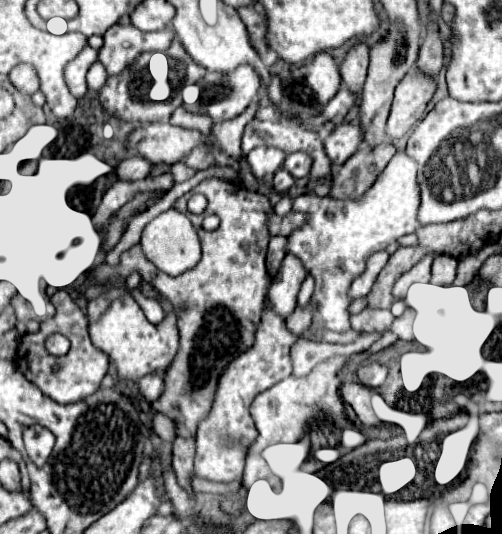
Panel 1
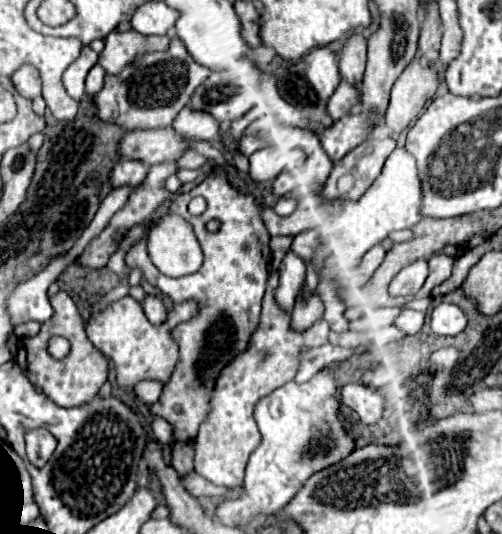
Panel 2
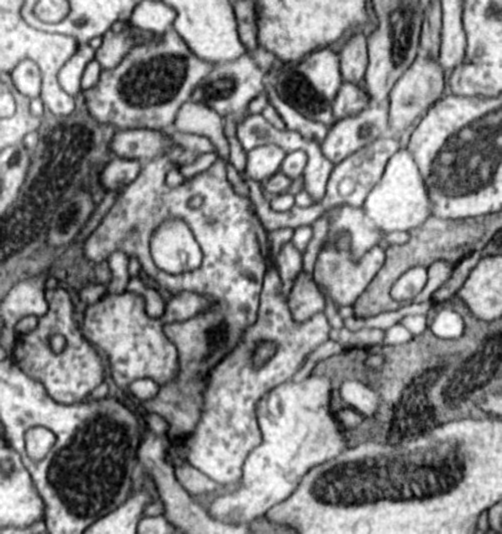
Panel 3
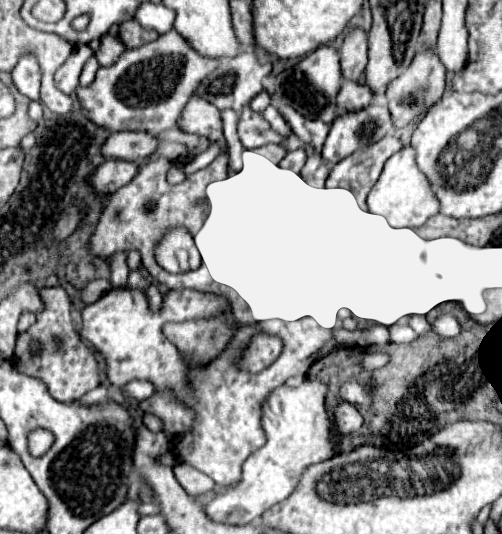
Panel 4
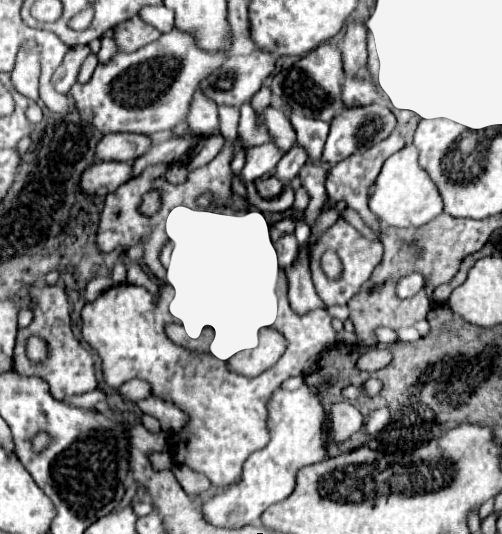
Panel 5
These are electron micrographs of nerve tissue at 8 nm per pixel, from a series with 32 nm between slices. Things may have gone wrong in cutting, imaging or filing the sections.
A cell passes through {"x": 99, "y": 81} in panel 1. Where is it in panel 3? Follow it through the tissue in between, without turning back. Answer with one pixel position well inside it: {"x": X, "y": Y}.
{"x": 90, "y": 78}

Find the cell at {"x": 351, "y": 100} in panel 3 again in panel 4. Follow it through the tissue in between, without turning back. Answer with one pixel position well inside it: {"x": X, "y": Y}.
{"x": 354, "y": 96}

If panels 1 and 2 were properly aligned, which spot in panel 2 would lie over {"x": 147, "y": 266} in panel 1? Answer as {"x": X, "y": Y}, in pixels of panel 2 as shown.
{"x": 149, "y": 269}

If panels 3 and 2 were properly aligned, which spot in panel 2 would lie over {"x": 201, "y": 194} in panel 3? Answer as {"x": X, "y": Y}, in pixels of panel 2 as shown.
{"x": 203, "y": 197}

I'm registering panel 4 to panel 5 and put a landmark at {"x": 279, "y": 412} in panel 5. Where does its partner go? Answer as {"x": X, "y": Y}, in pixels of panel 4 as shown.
{"x": 279, "y": 412}

